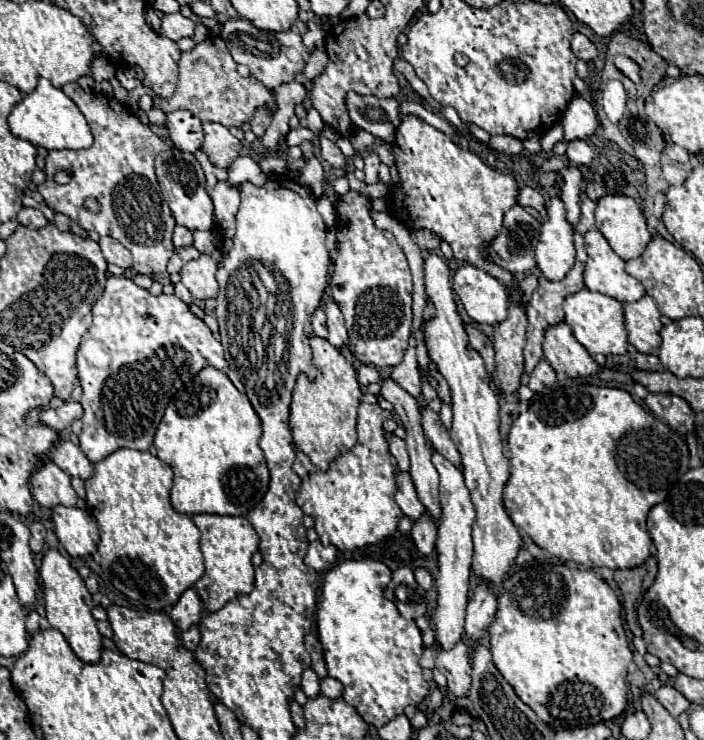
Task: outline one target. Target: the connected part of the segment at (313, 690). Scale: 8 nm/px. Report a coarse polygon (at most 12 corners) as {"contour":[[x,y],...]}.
{"contour":[[312,668],[302,674],[302,690],[308,698],[320,694],[320,678]]}

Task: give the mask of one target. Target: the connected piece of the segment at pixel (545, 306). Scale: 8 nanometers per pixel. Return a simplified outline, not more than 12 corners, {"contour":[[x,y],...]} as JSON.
{"contour":[[576,240],[576,264],[560,280],[538,278],[526,330],[526,374],[542,360],[546,326],[564,320],[566,294],[584,288],[586,248]]}

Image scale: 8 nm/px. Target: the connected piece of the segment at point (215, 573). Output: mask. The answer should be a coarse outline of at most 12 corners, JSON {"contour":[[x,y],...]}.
{"contour":[[196,514],[208,612],[254,588],[258,534],[244,516]]}

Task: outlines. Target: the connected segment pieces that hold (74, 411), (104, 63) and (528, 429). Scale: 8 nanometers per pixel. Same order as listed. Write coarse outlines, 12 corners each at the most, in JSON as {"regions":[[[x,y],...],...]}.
{"regions":[[[78,402],[46,408],[42,422],[62,432],[72,420],[82,418]],[[98,56],[92,64],[96,82],[114,78],[108,58]],[[550,386],[502,500],[560,560],[634,568],[686,442],[622,388]]]}

